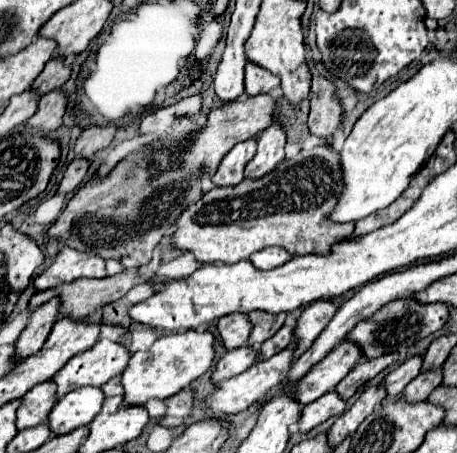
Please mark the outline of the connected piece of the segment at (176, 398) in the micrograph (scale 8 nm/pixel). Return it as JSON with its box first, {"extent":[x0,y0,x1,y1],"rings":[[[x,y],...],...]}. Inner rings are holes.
{"extent":[160,389,194,427],"rings":[[[186,389],[186,391],[180,391],[176,395],[172,395],[168,399],[168,413],[164,419],[160,419],[160,425],[164,427],[178,427],[184,423],[184,419],[190,415],[192,411],[192,401],[194,401],[194,391],[192,389]]]}

